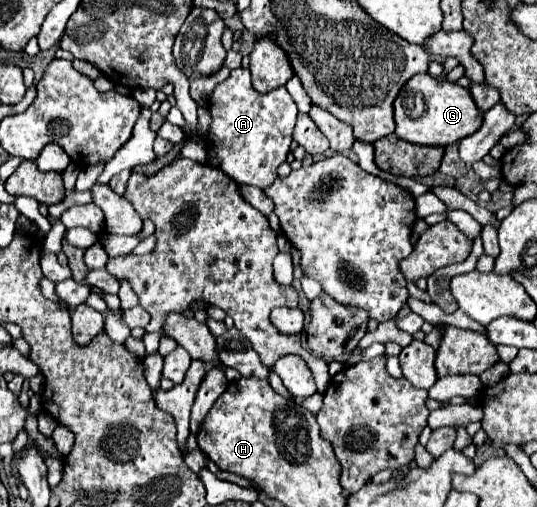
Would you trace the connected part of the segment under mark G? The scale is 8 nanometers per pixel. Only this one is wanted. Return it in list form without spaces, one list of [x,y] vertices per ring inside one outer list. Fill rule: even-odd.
[[[428,73],[414,75],[406,81],[394,101],[394,121],[396,135],[408,143],[416,145],[450,145],[466,135],[472,135],[482,125],[482,115],[474,107],[468,89],[446,79],[434,79]]]

